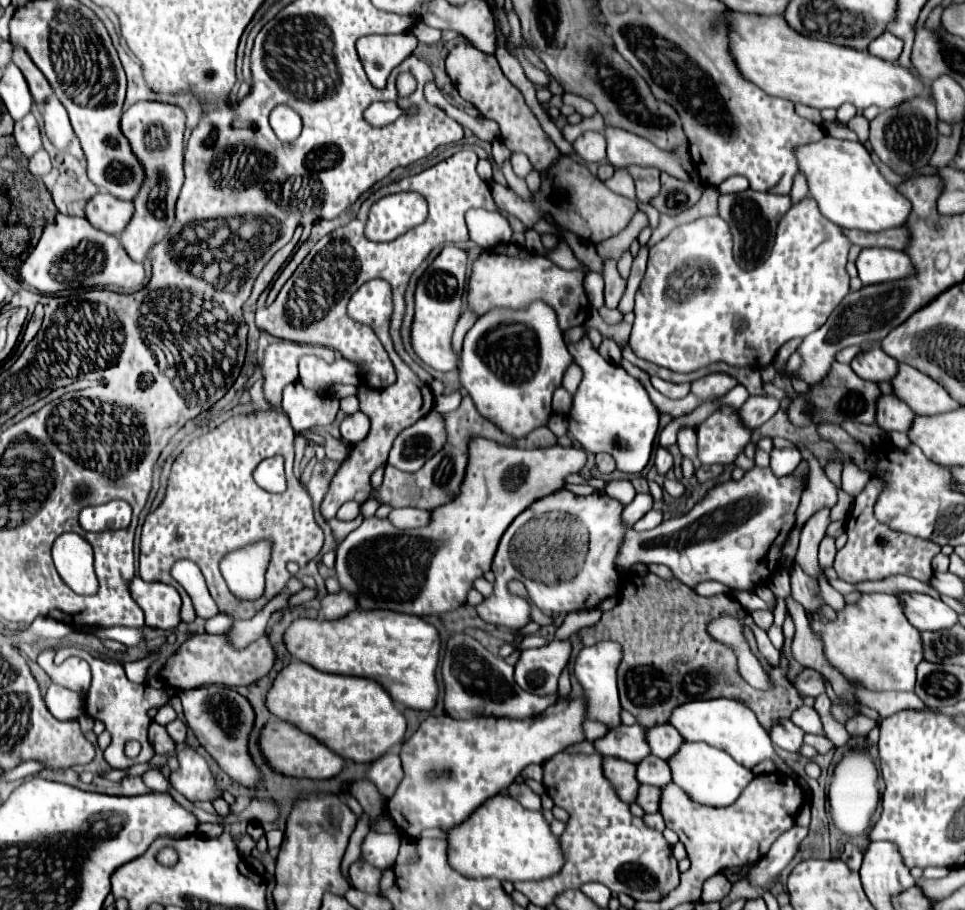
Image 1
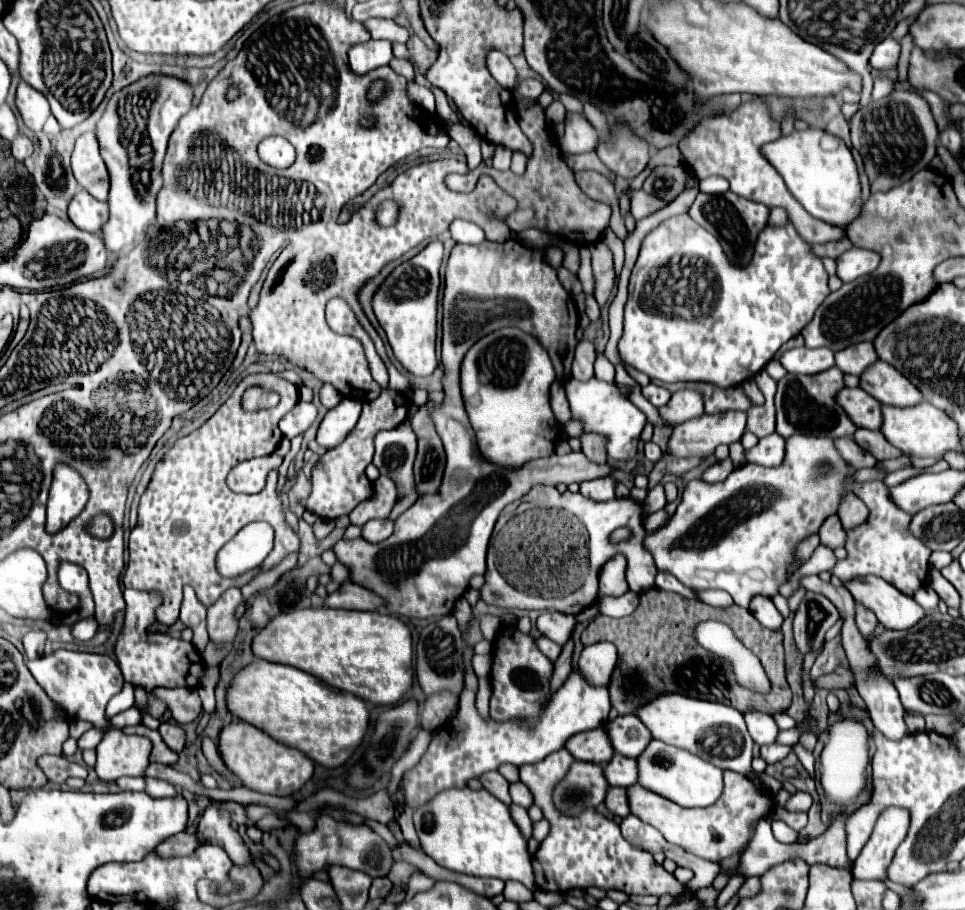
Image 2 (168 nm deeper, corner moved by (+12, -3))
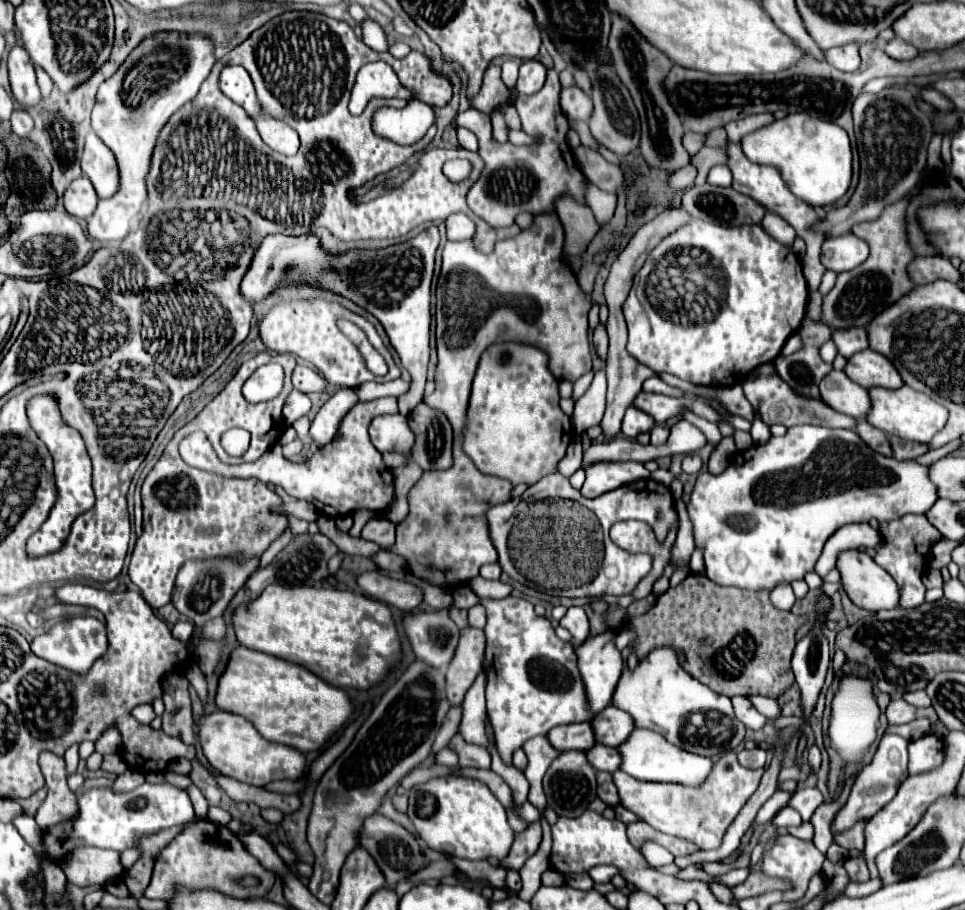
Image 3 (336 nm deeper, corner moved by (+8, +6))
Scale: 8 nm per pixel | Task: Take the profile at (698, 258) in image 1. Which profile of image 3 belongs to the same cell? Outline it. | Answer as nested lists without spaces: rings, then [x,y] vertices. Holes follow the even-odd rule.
[[[691,219],[649,253],[636,278],[639,281],[632,286],[623,304],[629,327],[629,355],[655,373],[665,371],[705,387],[737,385],[757,365],[771,363],[779,355],[785,339],[801,327],[809,299],[803,265],[793,245],[779,243],[761,225],[743,225],[737,229]]]

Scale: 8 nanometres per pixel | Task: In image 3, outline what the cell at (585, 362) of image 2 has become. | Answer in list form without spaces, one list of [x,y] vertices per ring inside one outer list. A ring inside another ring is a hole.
[[[589,371],[589,373],[585,373],[583,377],[579,377],[577,381],[575,381],[575,385],[573,385],[573,399],[577,399],[577,397],[581,397],[587,389],[589,389],[589,385],[591,385],[591,381],[593,381],[593,371]]]

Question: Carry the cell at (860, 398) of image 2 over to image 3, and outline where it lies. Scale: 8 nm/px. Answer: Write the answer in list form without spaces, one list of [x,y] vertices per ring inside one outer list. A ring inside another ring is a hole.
[[[831,371],[819,385],[823,403],[831,405],[835,411],[845,413],[853,419],[865,419],[871,407],[869,391],[855,381],[851,381],[845,371]]]

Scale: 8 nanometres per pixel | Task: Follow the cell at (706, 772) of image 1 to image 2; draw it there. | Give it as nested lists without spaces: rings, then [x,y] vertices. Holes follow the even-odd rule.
[[[651,740],[649,746],[639,754],[637,758],[637,784],[663,796],[669,798],[681,806],[691,806],[691,808],[705,808],[713,804],[721,796],[723,788],[723,770],[709,764],[707,760],[701,760],[699,756],[693,756],[681,748],[663,744],[661,740]]]

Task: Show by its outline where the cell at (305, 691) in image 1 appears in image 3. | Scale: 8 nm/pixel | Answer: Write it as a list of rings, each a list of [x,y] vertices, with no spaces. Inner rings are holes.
[[[237,647],[231,653],[229,665],[219,679],[215,703],[223,711],[249,719],[265,739],[295,747],[303,753],[323,749],[355,709],[343,689],[325,683],[309,669],[245,647]]]

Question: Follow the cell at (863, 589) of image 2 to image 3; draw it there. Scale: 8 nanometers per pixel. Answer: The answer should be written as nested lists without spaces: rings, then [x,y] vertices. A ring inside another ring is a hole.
[[[851,549],[851,551],[843,551],[837,559],[837,569],[841,573],[841,583],[845,593],[849,595],[849,599],[867,611],[881,611],[881,609],[897,609],[899,601],[901,601],[901,591],[895,583],[895,579],[891,575],[887,575],[887,571],[883,571],[883,567],[879,567],[867,553]]]

